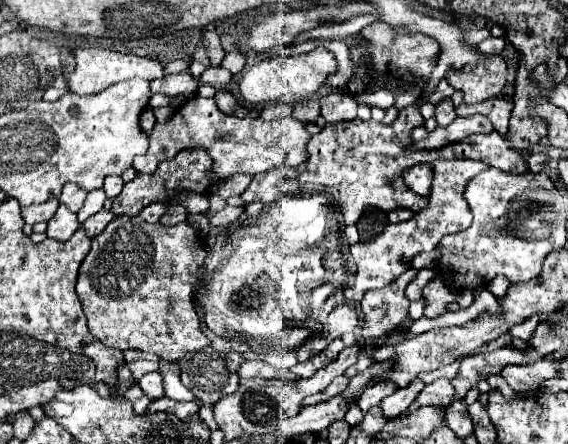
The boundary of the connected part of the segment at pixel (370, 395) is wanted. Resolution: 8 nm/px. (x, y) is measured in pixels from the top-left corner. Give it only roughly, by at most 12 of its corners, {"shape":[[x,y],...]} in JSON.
{"shape":[[393,383],[367,387],[357,405],[363,413],[379,405],[397,387]]}

